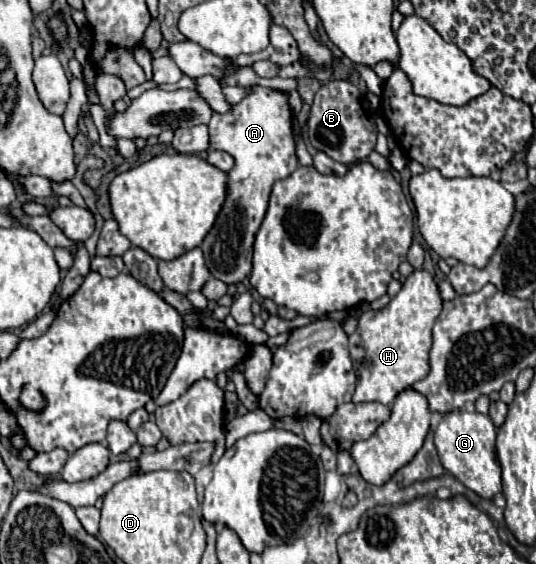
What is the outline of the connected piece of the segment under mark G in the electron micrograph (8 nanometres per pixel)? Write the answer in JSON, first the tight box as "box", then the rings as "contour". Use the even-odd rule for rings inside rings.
{"box":[434,410,502,500],"contour":[[[454,410],[444,414],[442,422],[434,432],[434,444],[438,448],[442,466],[466,488],[488,500],[502,492],[502,468],[496,458],[496,426],[488,416],[466,410]]]}

